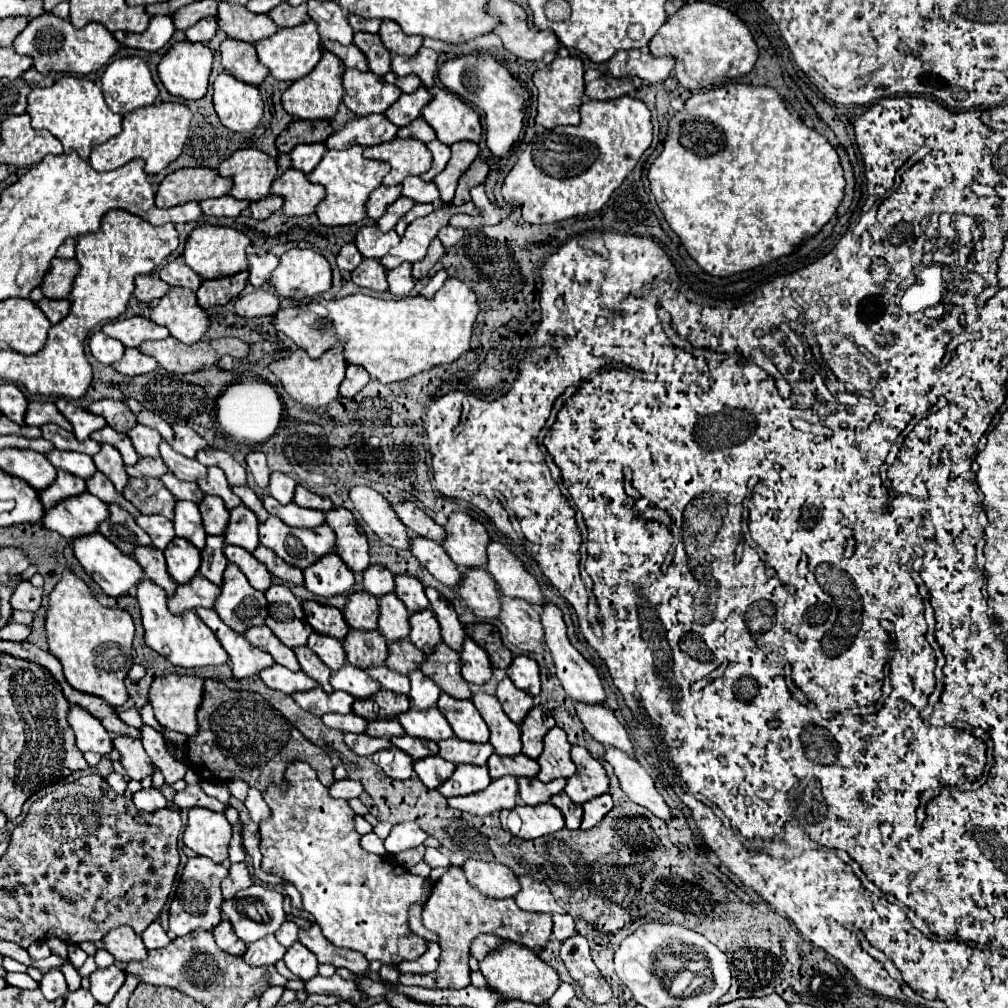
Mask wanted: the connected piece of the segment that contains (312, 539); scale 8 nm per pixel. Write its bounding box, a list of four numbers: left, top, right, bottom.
[259,516,335,570]

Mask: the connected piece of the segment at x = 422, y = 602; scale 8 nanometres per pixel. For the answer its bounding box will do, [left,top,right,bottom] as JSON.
[395,574,429,614]

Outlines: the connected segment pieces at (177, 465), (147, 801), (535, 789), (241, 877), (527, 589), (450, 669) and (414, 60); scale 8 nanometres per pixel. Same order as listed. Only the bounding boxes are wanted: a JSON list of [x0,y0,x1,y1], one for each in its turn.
[[159,442,207,482],[133,788,167,812],[517,778,565,806],[221,862,253,898],[487,542,545,604],[421,642,471,700],[391,46,439,88]]

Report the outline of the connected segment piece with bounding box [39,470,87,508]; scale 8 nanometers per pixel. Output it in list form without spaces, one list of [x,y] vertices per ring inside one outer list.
[[[59,470],[57,480],[49,488],[39,490],[39,498],[45,508],[51,508],[51,506],[57,506],[59,502],[63,502],[71,496],[79,496],[83,492],[87,492],[87,484],[81,478],[75,478],[73,474]]]

